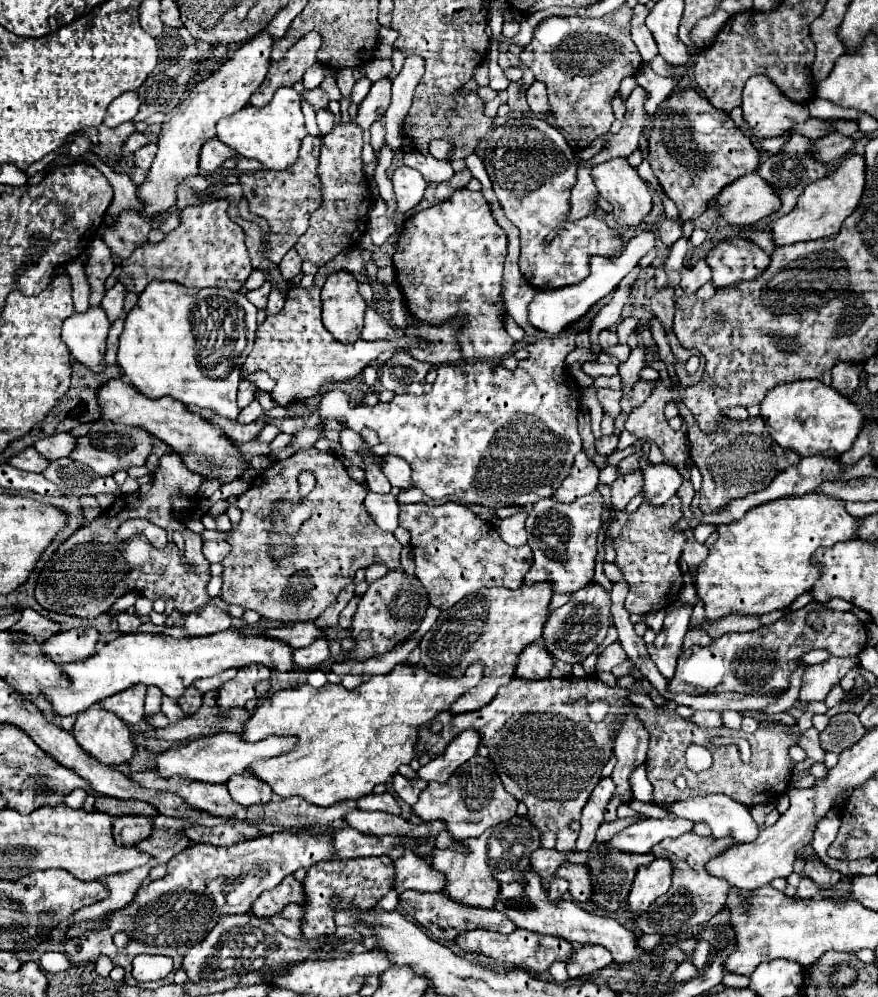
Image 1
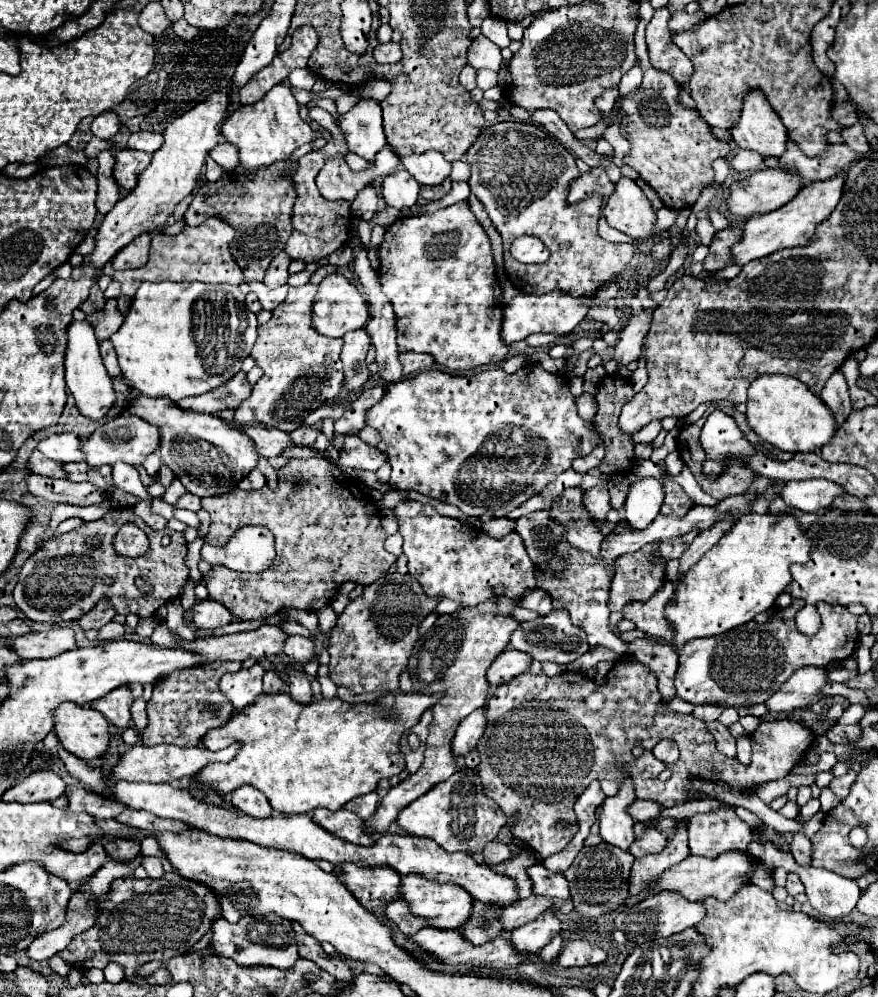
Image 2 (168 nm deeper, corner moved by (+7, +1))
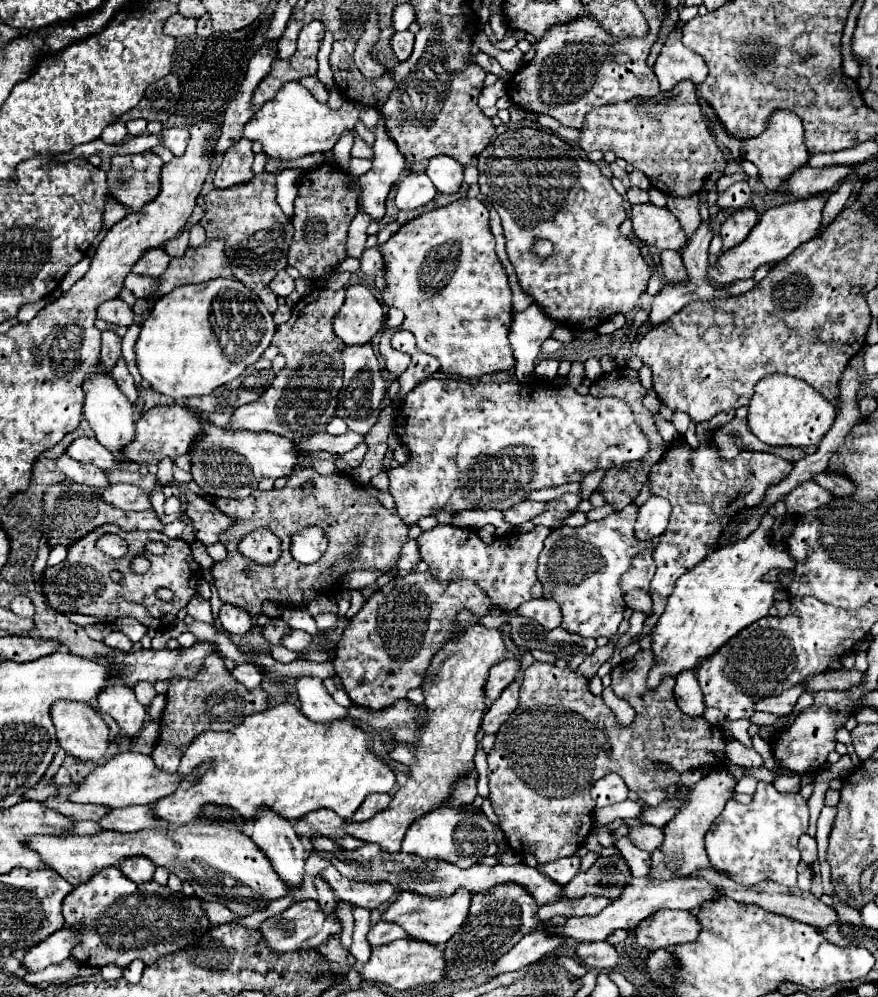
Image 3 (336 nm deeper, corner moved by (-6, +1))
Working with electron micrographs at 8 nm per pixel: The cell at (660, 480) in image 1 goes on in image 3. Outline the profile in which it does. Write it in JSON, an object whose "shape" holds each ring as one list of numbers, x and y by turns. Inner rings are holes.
{"shape":[[650,497,640,509,638,519,634,525,634,537,638,541,650,541,658,535,662,535,668,527,670,517,670,503,662,497]]}

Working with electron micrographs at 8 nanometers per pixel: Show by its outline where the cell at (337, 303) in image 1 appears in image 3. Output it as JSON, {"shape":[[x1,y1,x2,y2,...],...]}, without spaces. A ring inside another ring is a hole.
{"shape":[[350,285,346,289,346,301,334,317,334,333,344,345,364,345,370,343,382,327,384,307,376,295,362,285]]}

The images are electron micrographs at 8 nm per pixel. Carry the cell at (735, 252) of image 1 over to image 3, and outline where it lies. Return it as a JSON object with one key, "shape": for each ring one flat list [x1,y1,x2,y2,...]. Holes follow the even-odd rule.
{"shape":[[742,207,734,211,720,227,720,237,724,243,722,251,732,249,734,245,742,243,756,223,758,223,758,213,752,207]]}

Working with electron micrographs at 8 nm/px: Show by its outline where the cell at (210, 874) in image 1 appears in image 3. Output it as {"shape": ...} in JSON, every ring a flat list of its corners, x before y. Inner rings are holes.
{"shape":[[104,869,96,873,88,883,82,883,74,887,68,897,64,899,62,913,66,921,66,929,76,929,80,933,80,943,72,949,72,957,84,965,90,967,104,967,110,963,116,963,118,967,126,967,134,959,144,961,146,965,152,965,158,957,174,953,178,949,184,949,188,945,198,943,198,939,210,929,208,917,204,915,204,909,200,907,202,901,198,897,176,897,166,885,158,885,156,881,148,883,134,883,126,879,120,869]]}

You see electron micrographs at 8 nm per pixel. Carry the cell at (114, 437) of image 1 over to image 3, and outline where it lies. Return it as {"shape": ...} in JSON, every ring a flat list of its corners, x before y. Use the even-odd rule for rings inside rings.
{"shape":[[158,405,148,409,136,423,136,439,124,447,124,455,140,465,158,465,164,457,176,459,178,455,186,455,190,445,202,435,200,413,188,409,184,405]]}

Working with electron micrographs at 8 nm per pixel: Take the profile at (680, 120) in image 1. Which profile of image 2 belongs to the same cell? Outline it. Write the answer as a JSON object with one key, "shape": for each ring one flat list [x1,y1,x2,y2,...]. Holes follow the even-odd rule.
{"shape":[[649,1,639,3,639,25,635,29,635,53,639,67,643,69,643,83,639,91,627,97,619,97,613,111,627,113,627,135,631,143,631,151,625,155,623,163,631,165,661,197,663,205,669,209,689,209,697,201,703,187,715,181,711,163,719,157,729,159,731,147,727,141,717,139,711,133,711,125,703,121,697,109,689,109,679,105,677,83,669,73,659,73,651,65,647,57,645,43,645,25,653,15,653,7]]}

